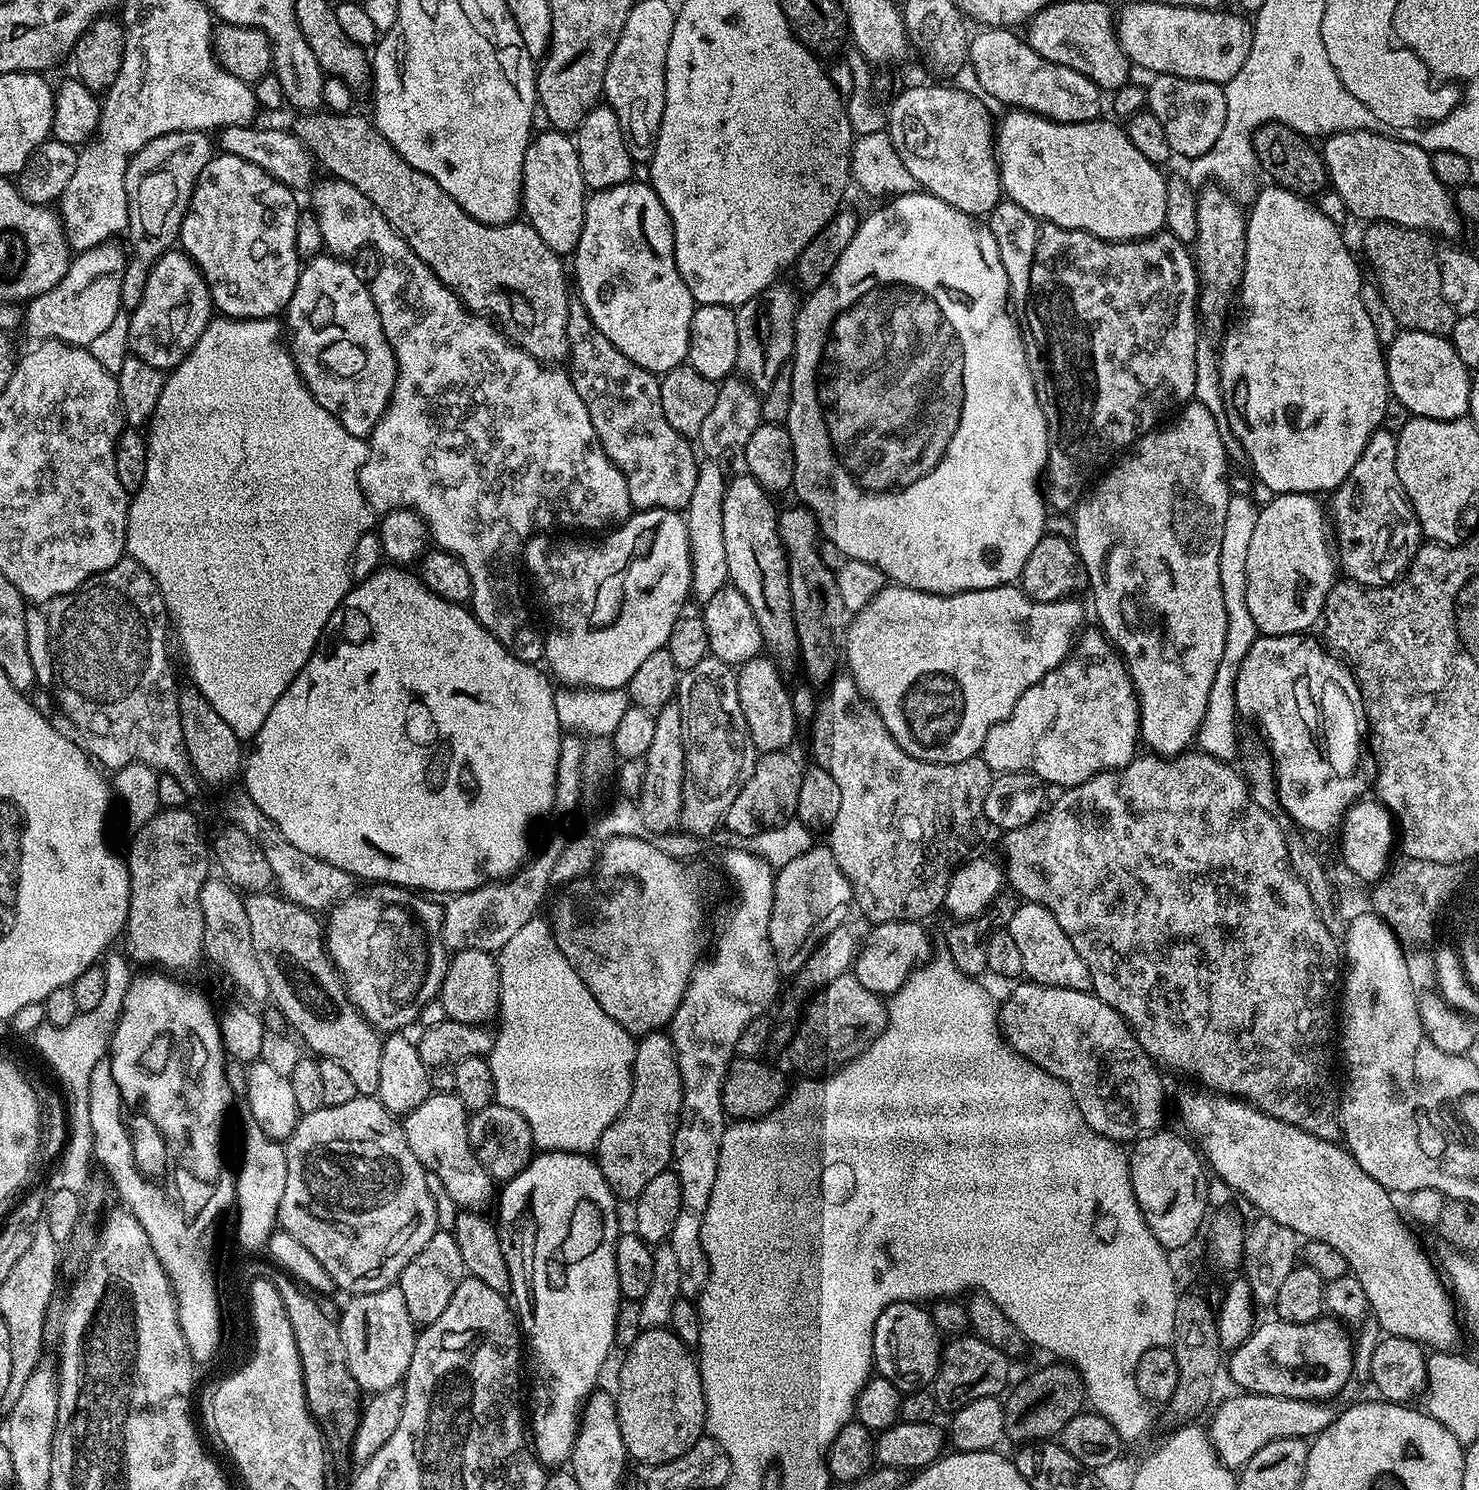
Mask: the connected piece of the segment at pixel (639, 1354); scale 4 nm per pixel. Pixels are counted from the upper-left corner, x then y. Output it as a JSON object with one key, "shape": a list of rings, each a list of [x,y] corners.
{"shape":[[[662,1327],[645,1328],[639,1334],[641,1336],[629,1346],[616,1376],[616,1414],[618,1430],[622,1430],[622,1442],[629,1457],[633,1461],[641,1460],[647,1466],[655,1466],[678,1458],[695,1440],[701,1439],[704,1432],[704,1395],[697,1357],[690,1354],[675,1332]]]}

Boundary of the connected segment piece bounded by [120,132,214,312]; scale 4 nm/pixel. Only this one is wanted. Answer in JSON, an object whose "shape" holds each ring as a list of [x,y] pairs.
{"shape":[[[167,132],[148,142],[129,160],[124,192],[128,202],[127,233],[135,256],[123,272],[120,305],[125,311],[134,311],[140,304],[152,264],[179,241],[184,216],[192,206],[192,191],[213,155],[214,140],[209,133]]]}

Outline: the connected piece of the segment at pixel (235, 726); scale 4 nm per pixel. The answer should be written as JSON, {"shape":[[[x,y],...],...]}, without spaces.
{"shape":[[[213,318],[202,330],[202,338],[188,351],[184,361],[167,373],[158,406],[154,410],[146,428],[148,457],[146,458],[146,478],[144,488],[150,490],[156,484],[156,472],[164,472],[164,496],[156,504],[144,504],[140,508],[140,528],[133,527],[126,552],[131,559],[138,561],[154,578],[164,599],[174,636],[180,639],[184,660],[188,663],[191,683],[226,718],[230,730],[241,742],[251,741],[262,730],[266,714],[274,710],[274,702],[282,698],[286,686],[294,682],[298,670],[311,658],[320,643],[330,614],[344,603],[344,595],[353,587],[354,579],[348,573],[348,563],[352,551],[367,528],[375,529],[377,513],[373,512],[360,488],[360,467],[368,457],[367,443],[361,437],[350,434],[314,398],[314,394],[304,385],[304,379],[296,370],[296,359],[289,345],[280,341],[282,324],[279,319],[234,320]]]}

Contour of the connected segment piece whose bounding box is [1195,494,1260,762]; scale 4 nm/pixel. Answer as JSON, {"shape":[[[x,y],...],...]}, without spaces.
{"shape":[[[1229,495],[1226,506],[1226,527],[1222,530],[1222,554],[1218,554],[1218,578],[1222,586],[1222,602],[1226,602],[1226,648],[1222,650],[1222,660],[1214,674],[1214,686],[1210,686],[1210,698],[1206,702],[1206,714],[1196,732],[1195,743],[1199,751],[1217,756],[1227,762],[1235,761],[1236,756],[1236,679],[1242,666],[1242,658],[1254,646],[1258,635],[1254,618],[1246,606],[1246,557],[1254,526],[1258,523],[1260,509],[1251,495]]]}

